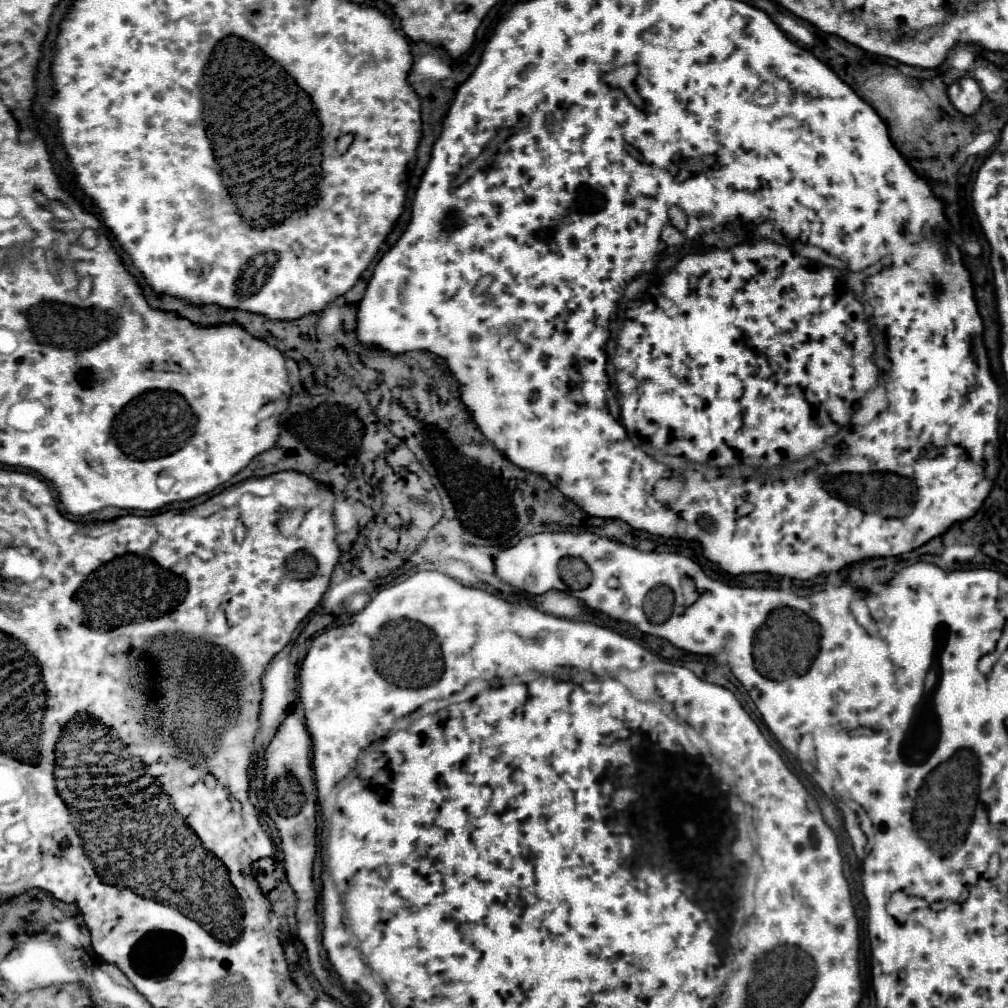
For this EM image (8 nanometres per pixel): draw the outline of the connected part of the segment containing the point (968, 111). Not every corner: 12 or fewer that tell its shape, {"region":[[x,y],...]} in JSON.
{"region":[[973,78],[947,88],[953,106],[965,116],[979,112],[983,92]]}

